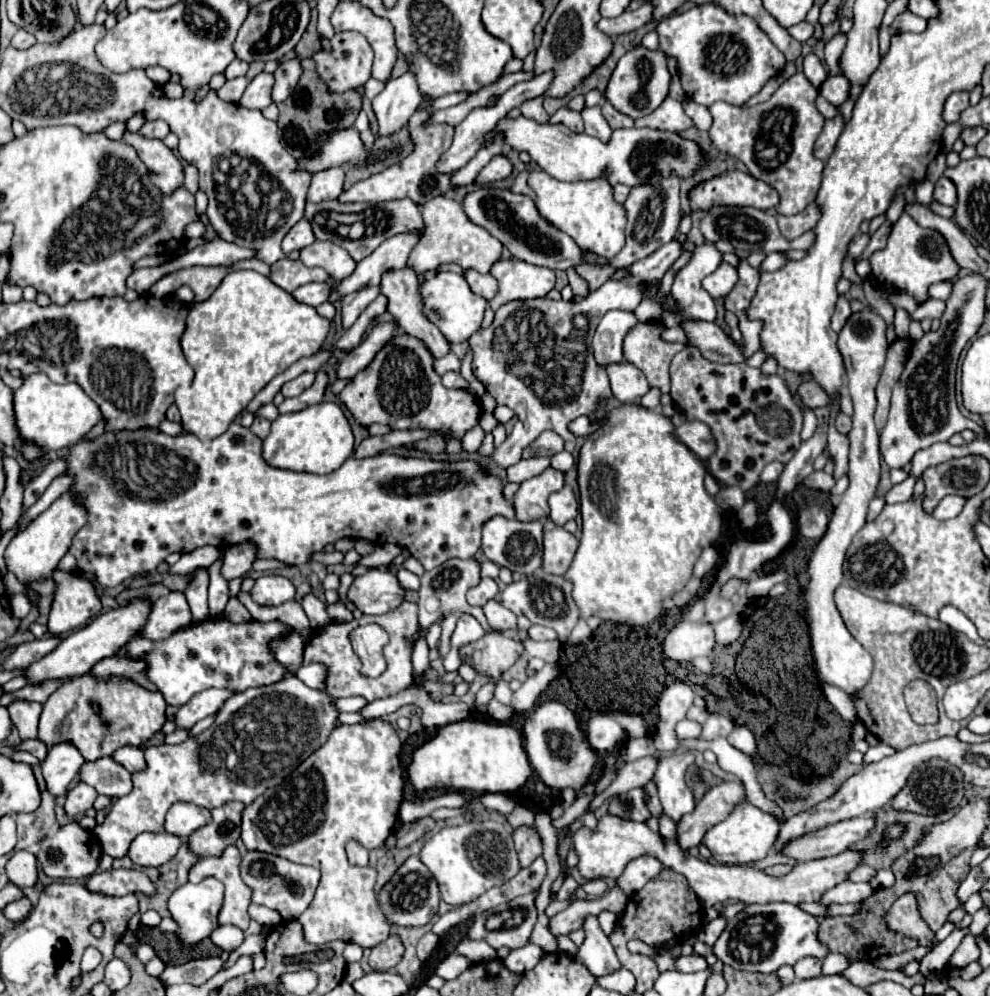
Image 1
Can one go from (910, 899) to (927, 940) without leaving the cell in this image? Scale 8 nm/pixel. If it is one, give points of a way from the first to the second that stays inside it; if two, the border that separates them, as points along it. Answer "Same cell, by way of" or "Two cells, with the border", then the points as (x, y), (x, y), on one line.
Same cell, by way of (925, 938)

